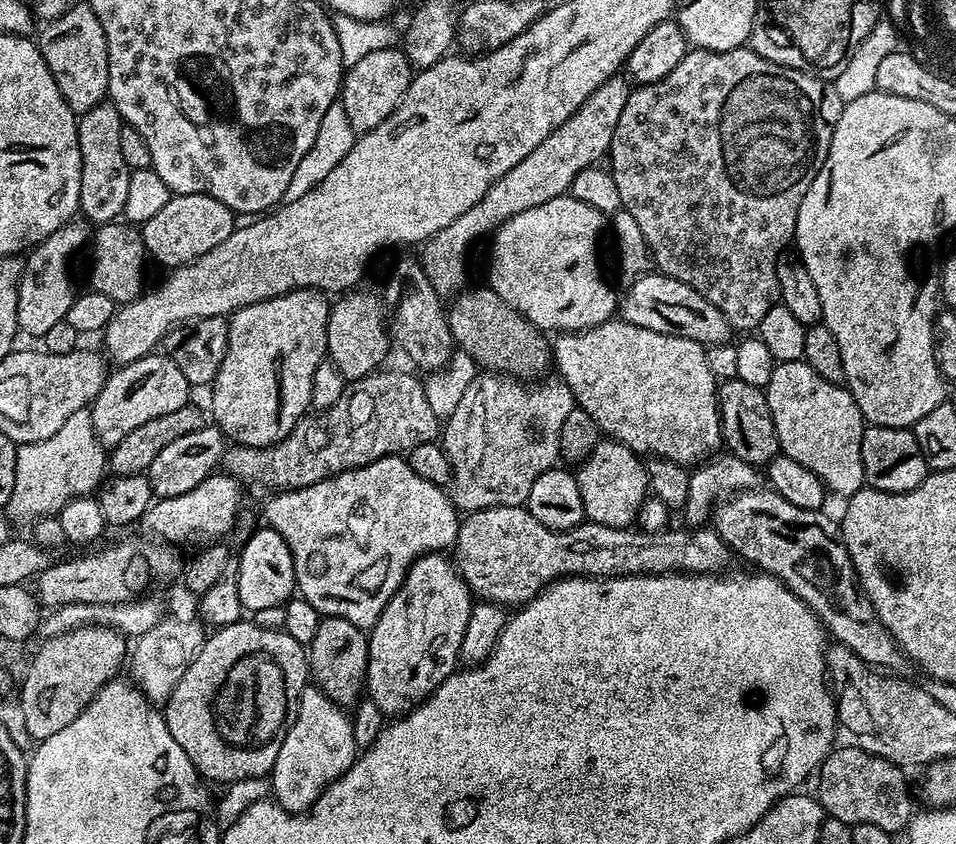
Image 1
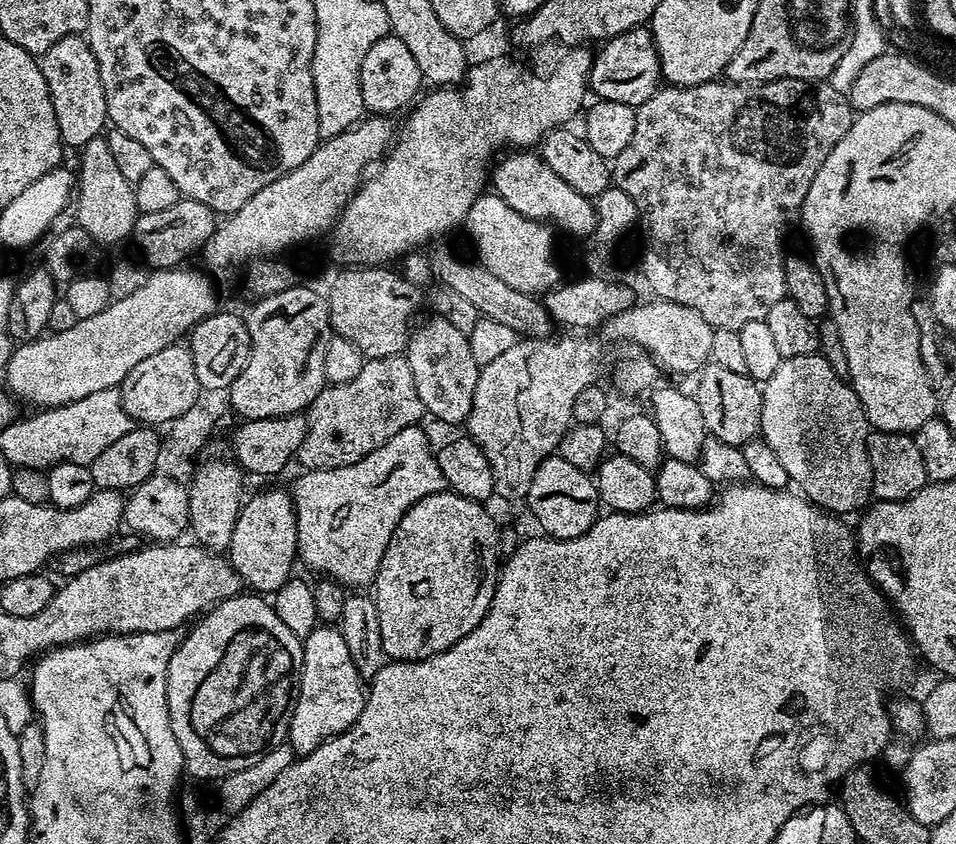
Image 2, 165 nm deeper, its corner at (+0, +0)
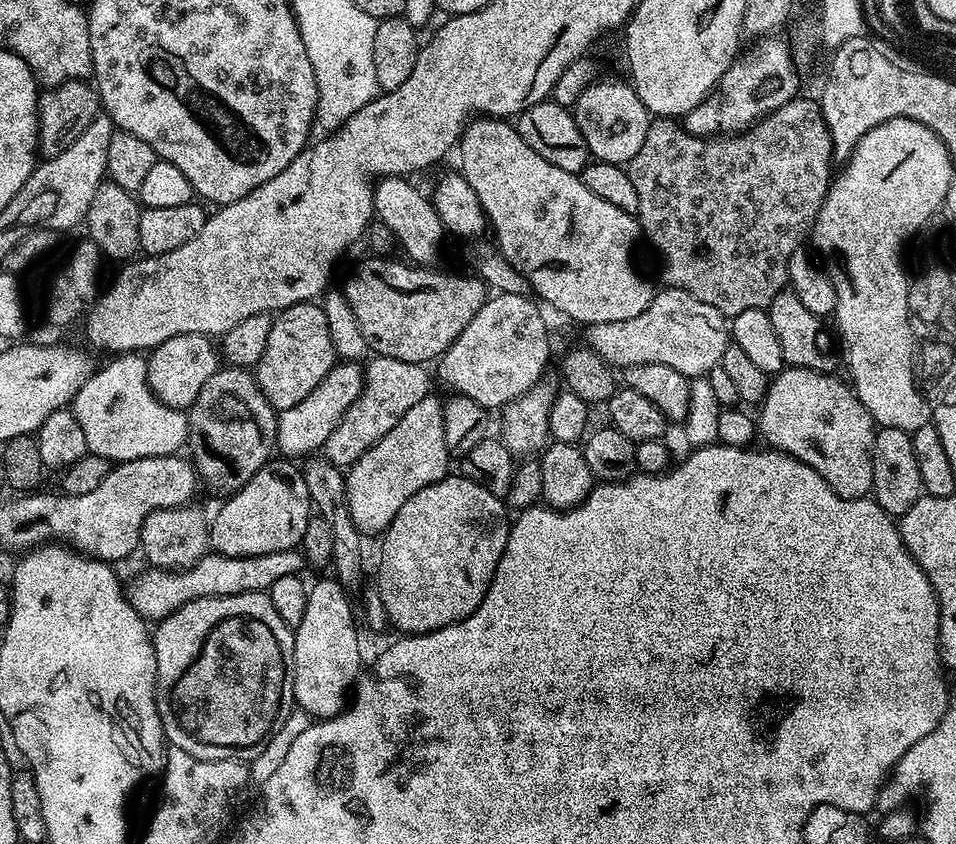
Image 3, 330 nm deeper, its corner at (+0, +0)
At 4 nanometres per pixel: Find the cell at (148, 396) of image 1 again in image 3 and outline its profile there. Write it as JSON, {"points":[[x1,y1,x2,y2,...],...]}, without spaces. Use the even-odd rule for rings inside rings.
{"points":[[178,334,151,349,147,362,148,385,153,394,166,406,188,410,201,393,202,386,221,367,222,357,217,345,209,337]]}

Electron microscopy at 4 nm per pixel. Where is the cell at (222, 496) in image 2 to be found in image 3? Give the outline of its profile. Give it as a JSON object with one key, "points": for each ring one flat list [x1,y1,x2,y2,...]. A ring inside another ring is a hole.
{"points":[[231,366,217,369,187,413,188,448,192,450,199,479,221,496,232,495,244,486,275,451,277,415,247,369]]}

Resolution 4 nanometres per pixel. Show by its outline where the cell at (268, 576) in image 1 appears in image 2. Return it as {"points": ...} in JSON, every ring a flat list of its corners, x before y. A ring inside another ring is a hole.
{"points":[[268,488,265,492,257,494,253,500,250,498,243,501,233,537,226,551,227,559,231,560,234,570,240,575,241,581,248,584,253,593,275,594,288,579,293,575,292,563,297,563,296,554,296,509,292,507,292,498,287,491,280,488]]}

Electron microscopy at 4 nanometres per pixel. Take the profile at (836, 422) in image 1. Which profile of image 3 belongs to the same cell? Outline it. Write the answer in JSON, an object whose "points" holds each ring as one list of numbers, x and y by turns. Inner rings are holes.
{"points":[[791,366,785,367,783,372,775,373,768,385,764,403,758,408,758,432,772,443,769,445,775,451,784,452,813,468,842,498,863,500,872,491,872,447,876,441,878,425,852,388,845,381,844,385,826,373,815,368]]}

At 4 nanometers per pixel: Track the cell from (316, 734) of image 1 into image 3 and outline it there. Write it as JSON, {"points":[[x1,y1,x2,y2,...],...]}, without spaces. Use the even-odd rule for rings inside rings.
{"points":[[335,578,320,580,309,587,306,598,306,615,294,630,294,662,292,663,292,698,295,707,308,713,317,721,329,720,345,711,350,700,350,693,361,675,360,636,356,633,356,616,352,613,352,604,348,601,349,593]]}

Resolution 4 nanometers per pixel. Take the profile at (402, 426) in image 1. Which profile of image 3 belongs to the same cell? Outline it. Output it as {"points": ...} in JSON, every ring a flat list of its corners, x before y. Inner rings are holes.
{"points":[[373,355,364,368,362,394,350,406,342,422,334,426,334,434,326,438,322,449,323,459,328,460,338,469,347,470,355,464,358,458,362,458,362,454,366,454,368,448,372,448,383,436,390,434,390,430,394,430,394,426,402,422,403,416,417,402,422,402,422,398,430,395,426,369,424,364,402,362,398,358]]}

